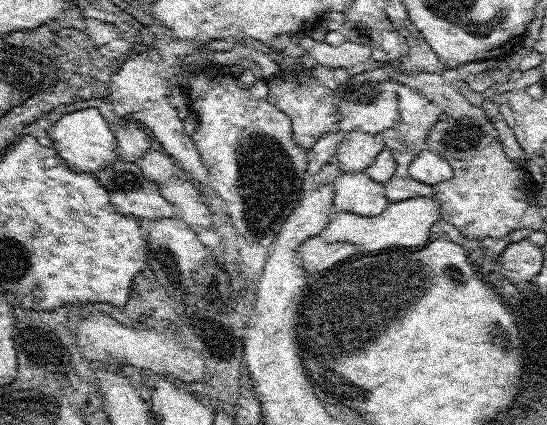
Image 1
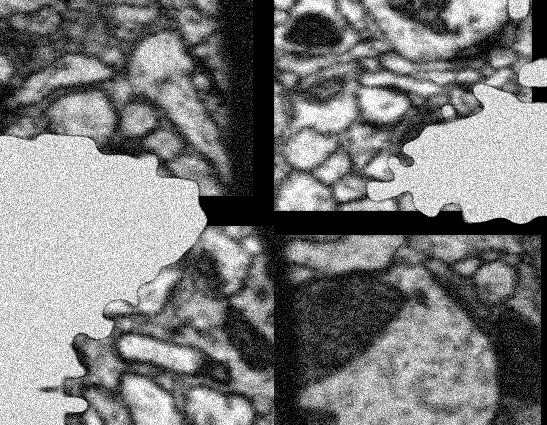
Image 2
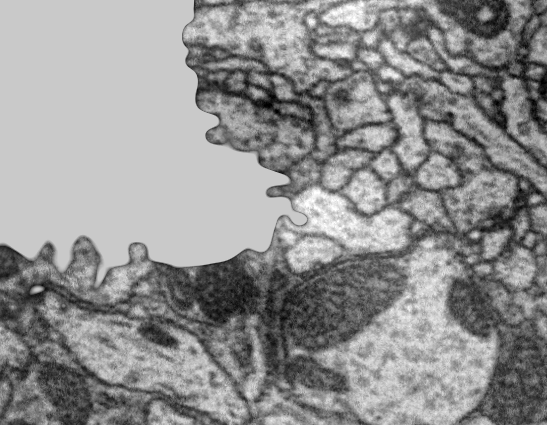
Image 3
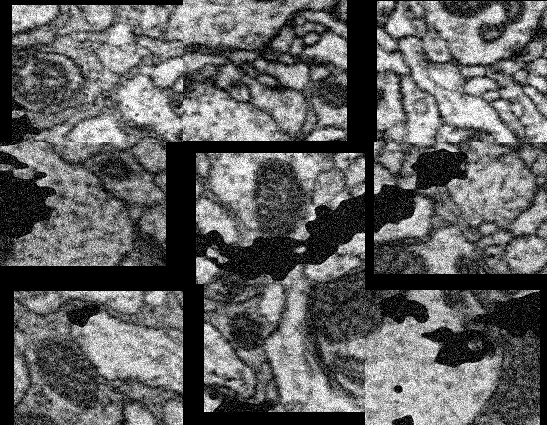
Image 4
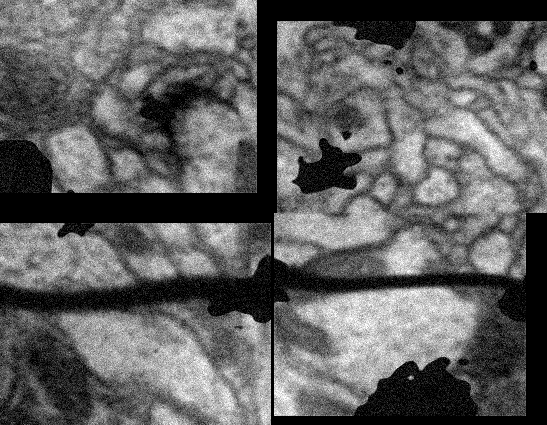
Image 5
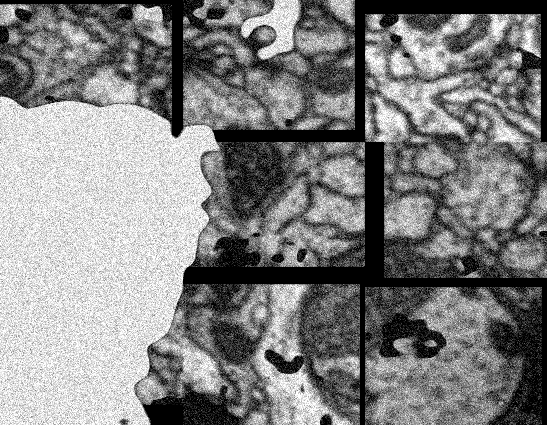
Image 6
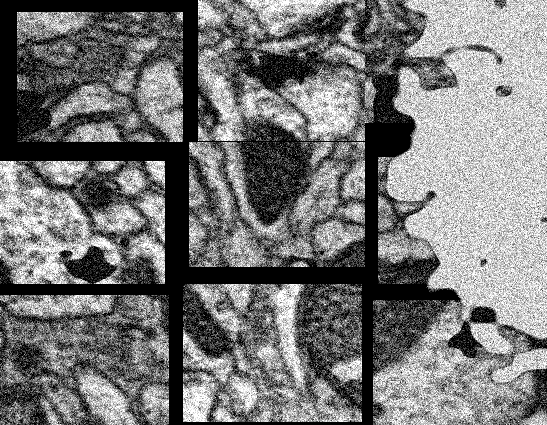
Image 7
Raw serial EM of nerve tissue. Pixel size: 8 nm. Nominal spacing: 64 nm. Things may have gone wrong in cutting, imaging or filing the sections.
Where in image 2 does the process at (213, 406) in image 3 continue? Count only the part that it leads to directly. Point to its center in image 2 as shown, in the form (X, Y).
(181, 359)

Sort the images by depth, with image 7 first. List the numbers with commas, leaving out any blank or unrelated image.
7, 2, 1, 6, 4, 5, 3

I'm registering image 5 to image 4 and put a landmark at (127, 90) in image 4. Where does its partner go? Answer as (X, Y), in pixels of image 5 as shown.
(99, 95)

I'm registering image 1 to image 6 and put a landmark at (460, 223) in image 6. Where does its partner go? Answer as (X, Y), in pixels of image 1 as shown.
(456, 231)

